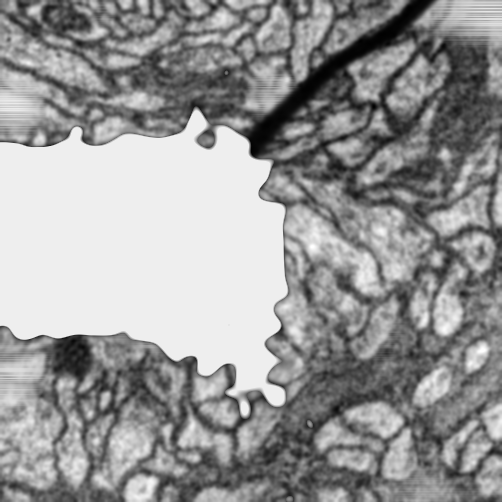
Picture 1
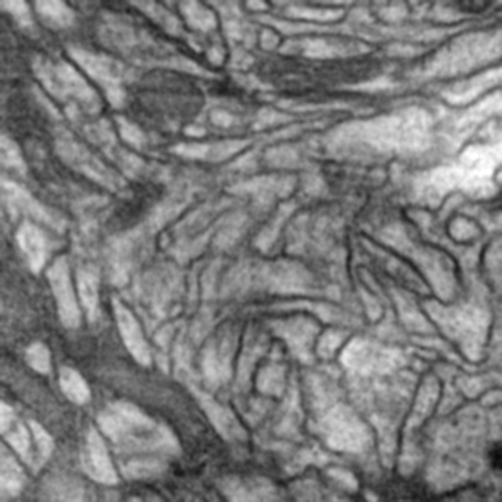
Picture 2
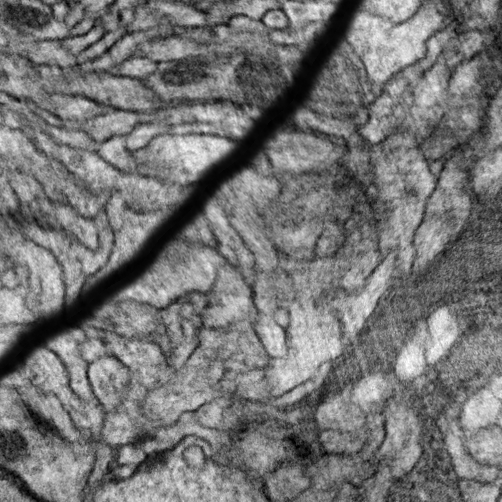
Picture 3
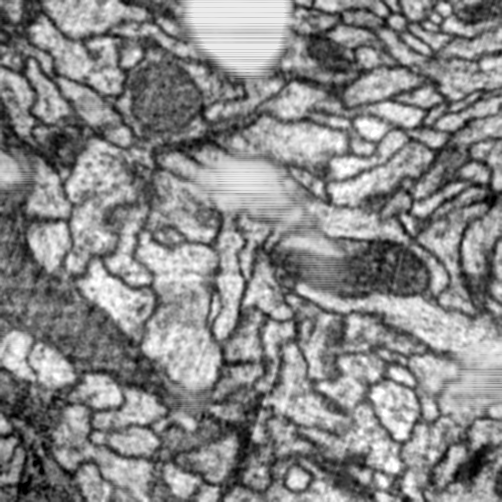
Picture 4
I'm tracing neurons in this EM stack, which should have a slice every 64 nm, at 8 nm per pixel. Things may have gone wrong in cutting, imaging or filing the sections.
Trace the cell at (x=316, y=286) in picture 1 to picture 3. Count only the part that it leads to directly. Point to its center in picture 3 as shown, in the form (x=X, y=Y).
(x=354, y=275)

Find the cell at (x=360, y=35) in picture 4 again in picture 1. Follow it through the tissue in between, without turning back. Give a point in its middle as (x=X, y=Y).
(x=206, y=60)

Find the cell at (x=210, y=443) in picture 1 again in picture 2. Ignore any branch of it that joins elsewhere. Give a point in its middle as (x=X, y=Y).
(x=288, y=420)

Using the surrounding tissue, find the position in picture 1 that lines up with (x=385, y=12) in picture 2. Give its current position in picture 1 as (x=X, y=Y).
(x=142, y=27)

